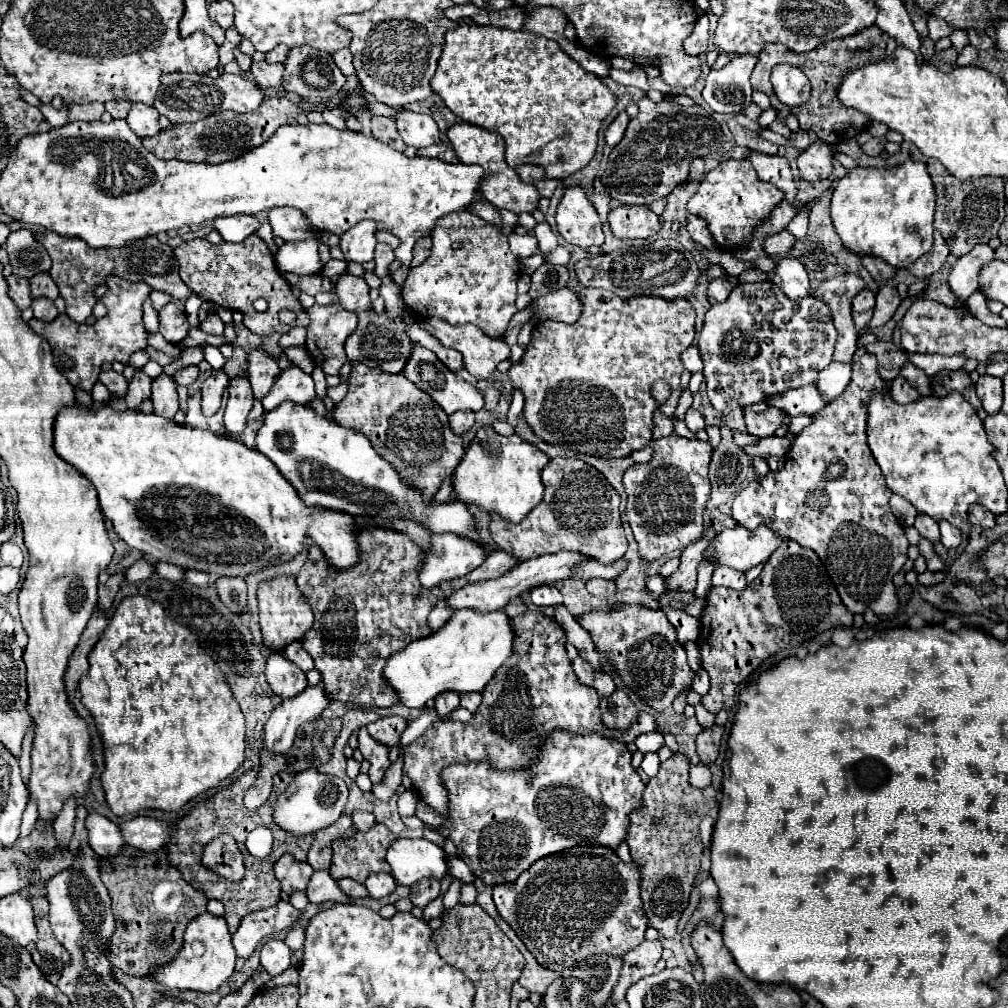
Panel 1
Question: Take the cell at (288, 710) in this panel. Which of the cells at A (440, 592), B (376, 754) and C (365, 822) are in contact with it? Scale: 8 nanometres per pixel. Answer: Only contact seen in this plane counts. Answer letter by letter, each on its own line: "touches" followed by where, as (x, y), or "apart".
A: touches (326, 690)
B: apart
C: apart

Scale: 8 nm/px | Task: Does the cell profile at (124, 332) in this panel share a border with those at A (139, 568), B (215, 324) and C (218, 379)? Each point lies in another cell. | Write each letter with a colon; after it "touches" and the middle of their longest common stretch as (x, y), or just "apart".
A: apart
B: apart
C: apart

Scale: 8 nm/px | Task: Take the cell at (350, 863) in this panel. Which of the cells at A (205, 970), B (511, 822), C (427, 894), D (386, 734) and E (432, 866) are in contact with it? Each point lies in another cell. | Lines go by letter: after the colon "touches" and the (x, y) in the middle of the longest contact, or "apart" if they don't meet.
A: apart
B: apart
C: apart
D: apart
E: touches (386, 854)

